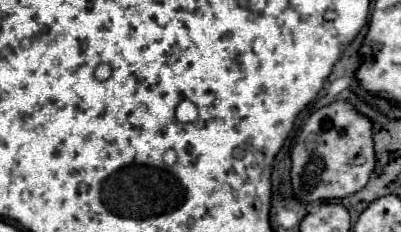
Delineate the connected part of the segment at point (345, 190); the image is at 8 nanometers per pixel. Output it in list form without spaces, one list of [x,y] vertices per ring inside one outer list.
[[[334,101],[314,111],[292,149],[290,179],[296,199],[302,203],[330,201],[360,191],[368,183],[376,163],[372,129],[372,119],[358,113],[358,109],[348,101]]]

